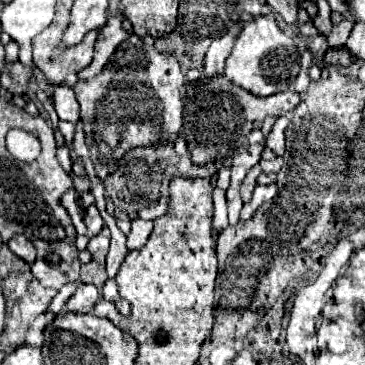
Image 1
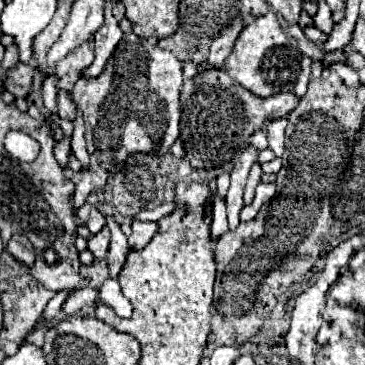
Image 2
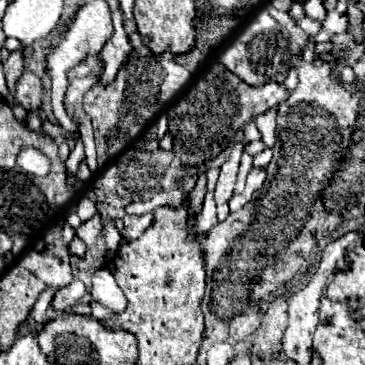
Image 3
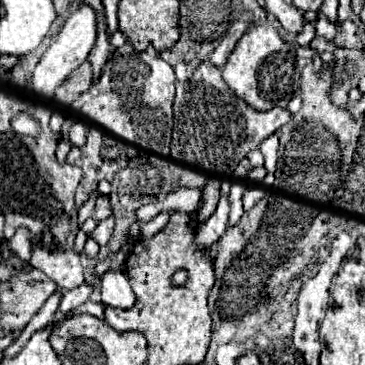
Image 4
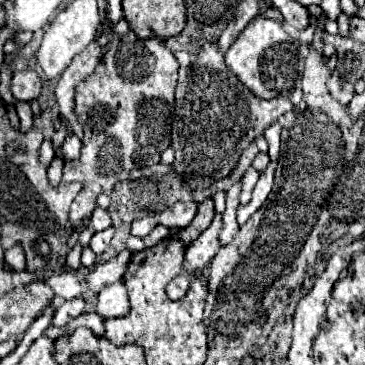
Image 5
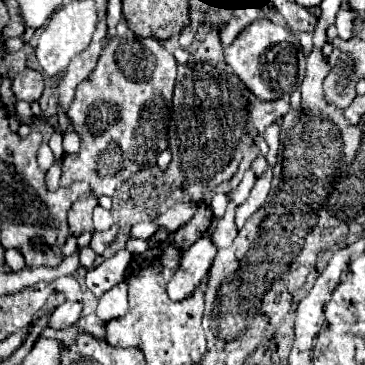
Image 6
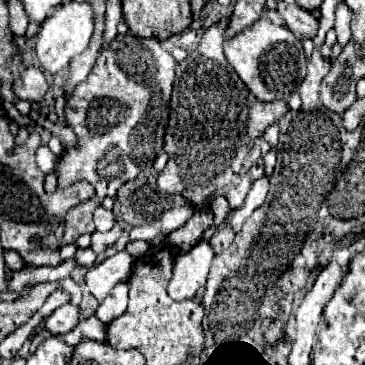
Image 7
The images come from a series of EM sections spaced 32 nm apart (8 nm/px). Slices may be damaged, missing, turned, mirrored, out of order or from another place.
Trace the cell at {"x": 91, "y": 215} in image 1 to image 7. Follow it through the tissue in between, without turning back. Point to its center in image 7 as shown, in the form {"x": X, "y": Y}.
{"x": 104, "y": 219}

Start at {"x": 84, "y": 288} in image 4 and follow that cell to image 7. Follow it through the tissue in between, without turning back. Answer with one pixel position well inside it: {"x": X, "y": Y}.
{"x": 63, "y": 320}

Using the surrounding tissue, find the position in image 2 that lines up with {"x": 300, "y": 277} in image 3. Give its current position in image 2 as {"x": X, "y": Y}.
{"x": 305, "y": 282}

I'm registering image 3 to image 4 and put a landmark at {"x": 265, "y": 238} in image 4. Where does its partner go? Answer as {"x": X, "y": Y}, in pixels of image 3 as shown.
{"x": 252, "y": 242}

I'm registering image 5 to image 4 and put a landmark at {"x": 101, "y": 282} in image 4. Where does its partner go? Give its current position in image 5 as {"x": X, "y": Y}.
{"x": 98, "y": 292}

